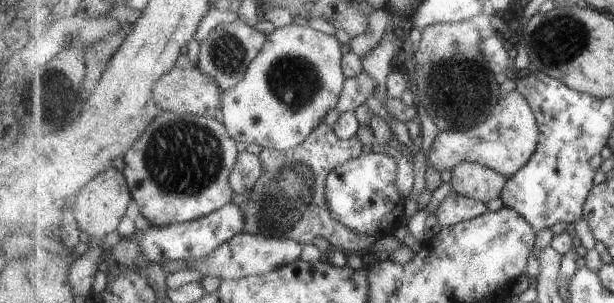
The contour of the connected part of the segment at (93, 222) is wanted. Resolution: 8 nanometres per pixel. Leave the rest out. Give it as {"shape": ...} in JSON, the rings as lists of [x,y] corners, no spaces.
{"shape":[[[111,167],[109,170],[98,174],[98,177],[88,182],[80,190],[73,210],[74,226],[90,234],[93,239],[104,236],[116,230],[116,226],[126,216],[128,206],[130,206],[132,200],[131,189],[129,188],[124,172]]]}

